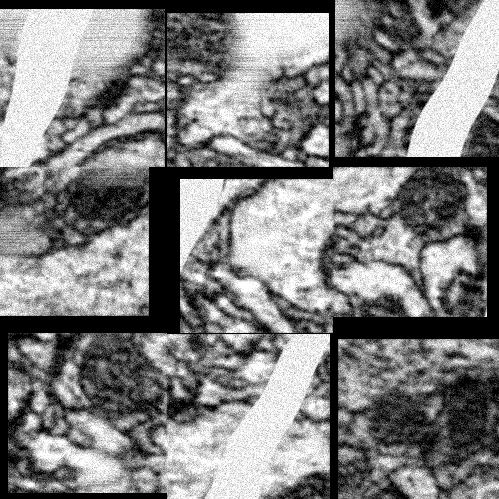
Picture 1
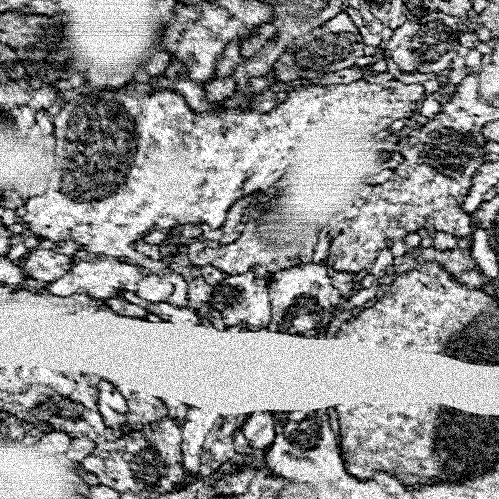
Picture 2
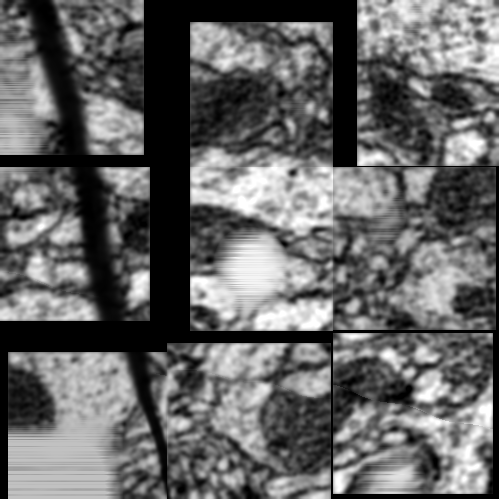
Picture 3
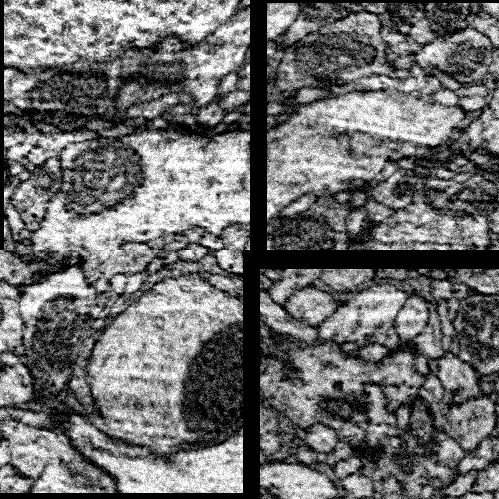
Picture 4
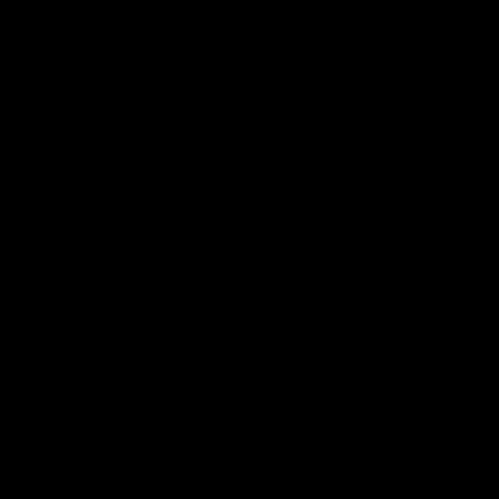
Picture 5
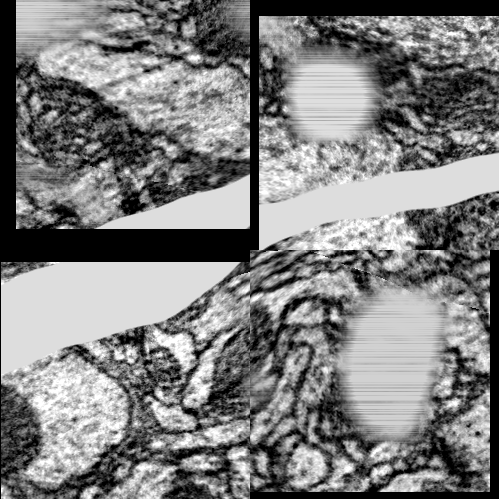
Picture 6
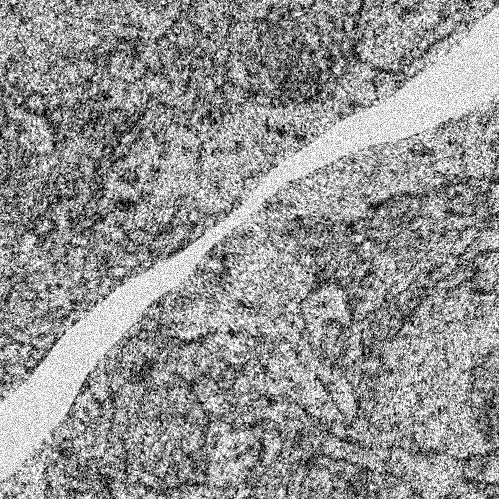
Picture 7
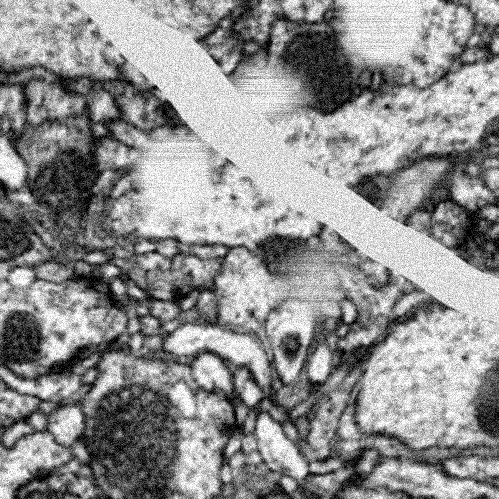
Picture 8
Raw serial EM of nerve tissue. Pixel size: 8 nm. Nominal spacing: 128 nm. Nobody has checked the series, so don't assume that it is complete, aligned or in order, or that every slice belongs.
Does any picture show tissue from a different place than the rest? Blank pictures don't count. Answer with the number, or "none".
none

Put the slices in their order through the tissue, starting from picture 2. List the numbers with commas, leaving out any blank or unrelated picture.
2, 4, 6, 1, 3, 7, 8

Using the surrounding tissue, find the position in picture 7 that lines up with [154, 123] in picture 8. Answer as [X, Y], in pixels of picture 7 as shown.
[165, 72]

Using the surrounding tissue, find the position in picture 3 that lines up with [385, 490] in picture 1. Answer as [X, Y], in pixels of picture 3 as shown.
[487, 159]

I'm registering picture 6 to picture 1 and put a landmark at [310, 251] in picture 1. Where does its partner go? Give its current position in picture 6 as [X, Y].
[44, 428]

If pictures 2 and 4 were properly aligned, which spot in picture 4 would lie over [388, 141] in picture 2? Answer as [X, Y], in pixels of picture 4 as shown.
[406, 171]

